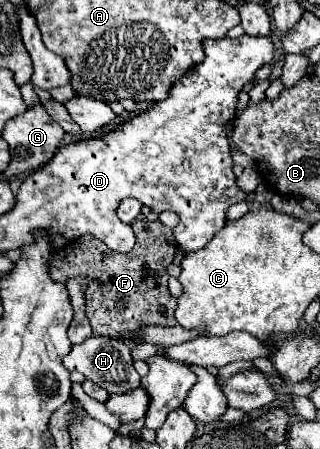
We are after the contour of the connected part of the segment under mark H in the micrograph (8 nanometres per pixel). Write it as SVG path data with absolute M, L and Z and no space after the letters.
M89 337L79 345L73 345L71 351L63 357L63 365L69 371L81 371L89 381L103 387L107 393L127 393L135 387L139 387L139 373L133 367L131 349L125 343L119 343L119 339L111 337Z

